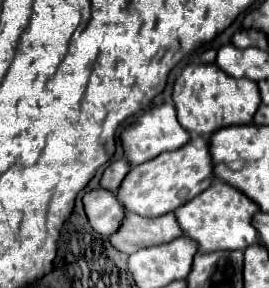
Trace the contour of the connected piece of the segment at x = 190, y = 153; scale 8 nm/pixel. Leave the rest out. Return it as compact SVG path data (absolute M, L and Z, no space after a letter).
M193 137L181 149L163 153L143 165L133 167L123 185L119 187L117 199L125 205L127 211L133 211L143 217L159 217L169 211L175 211L183 203L203 193L211 185L211 181L213 181L213 159L209 151L209 141L205 137Z

